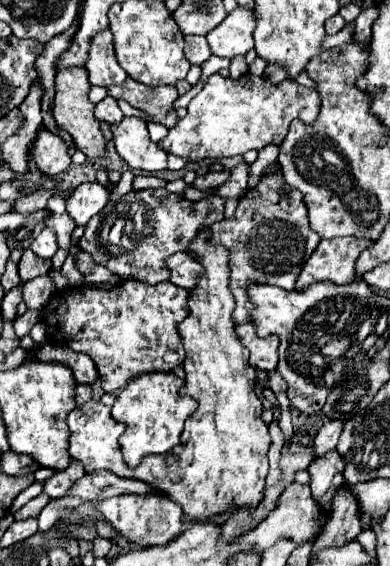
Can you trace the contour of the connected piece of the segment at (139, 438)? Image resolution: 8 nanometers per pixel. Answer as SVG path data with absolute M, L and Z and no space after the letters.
M152 372L134 378L116 398L111 416L126 424L126 432L120 437L122 456L130 466L136 466L146 454L164 454L180 444L180 434L186 418L194 412L194 400L180 394L184 380L170 372Z

